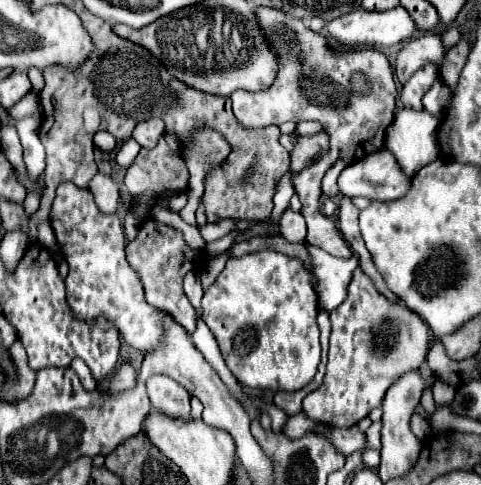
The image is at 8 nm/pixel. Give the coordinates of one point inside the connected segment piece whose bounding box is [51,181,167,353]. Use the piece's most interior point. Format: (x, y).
(100, 282)

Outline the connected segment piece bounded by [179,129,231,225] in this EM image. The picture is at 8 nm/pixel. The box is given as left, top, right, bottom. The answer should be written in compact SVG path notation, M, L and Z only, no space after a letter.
M193 129L189 133L189 143L183 147L181 157L189 169L189 201L179 211L181 219L189 225L195 225L195 209L203 195L203 183L207 175L207 167L219 167L227 161L231 153L231 145L219 135L215 129Z

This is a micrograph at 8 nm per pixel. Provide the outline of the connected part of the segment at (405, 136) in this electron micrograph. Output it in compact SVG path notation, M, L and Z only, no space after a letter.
M403 107L401 111L397 111L393 123L387 129L387 137L385 137L385 147L395 155L397 163L401 165L403 173L407 177L413 177L421 167L429 165L431 161L435 161L439 157L439 145L437 145L437 125L439 119L431 113L427 113L425 109L407 109Z

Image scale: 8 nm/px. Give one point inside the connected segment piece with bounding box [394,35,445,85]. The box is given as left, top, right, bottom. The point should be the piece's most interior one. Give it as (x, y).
(414, 54)

